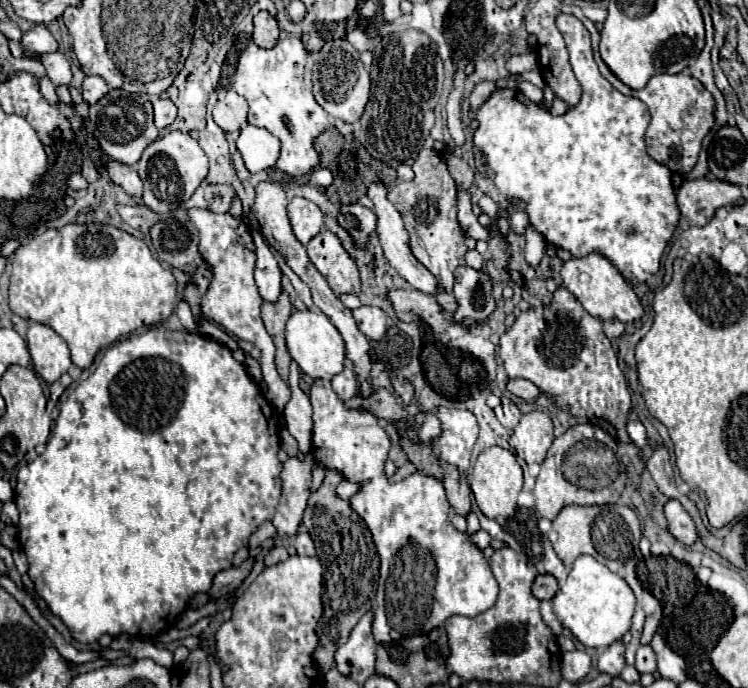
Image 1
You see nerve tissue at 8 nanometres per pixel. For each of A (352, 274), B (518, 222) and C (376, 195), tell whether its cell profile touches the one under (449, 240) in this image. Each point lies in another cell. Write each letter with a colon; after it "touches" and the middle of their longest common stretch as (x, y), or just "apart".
A: apart
B: apart
C: touches (397, 210)

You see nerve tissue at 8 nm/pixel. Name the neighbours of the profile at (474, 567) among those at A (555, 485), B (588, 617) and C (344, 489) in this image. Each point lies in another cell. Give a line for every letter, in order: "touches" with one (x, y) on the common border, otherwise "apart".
A: apart
B: apart
C: touches (354, 481)

